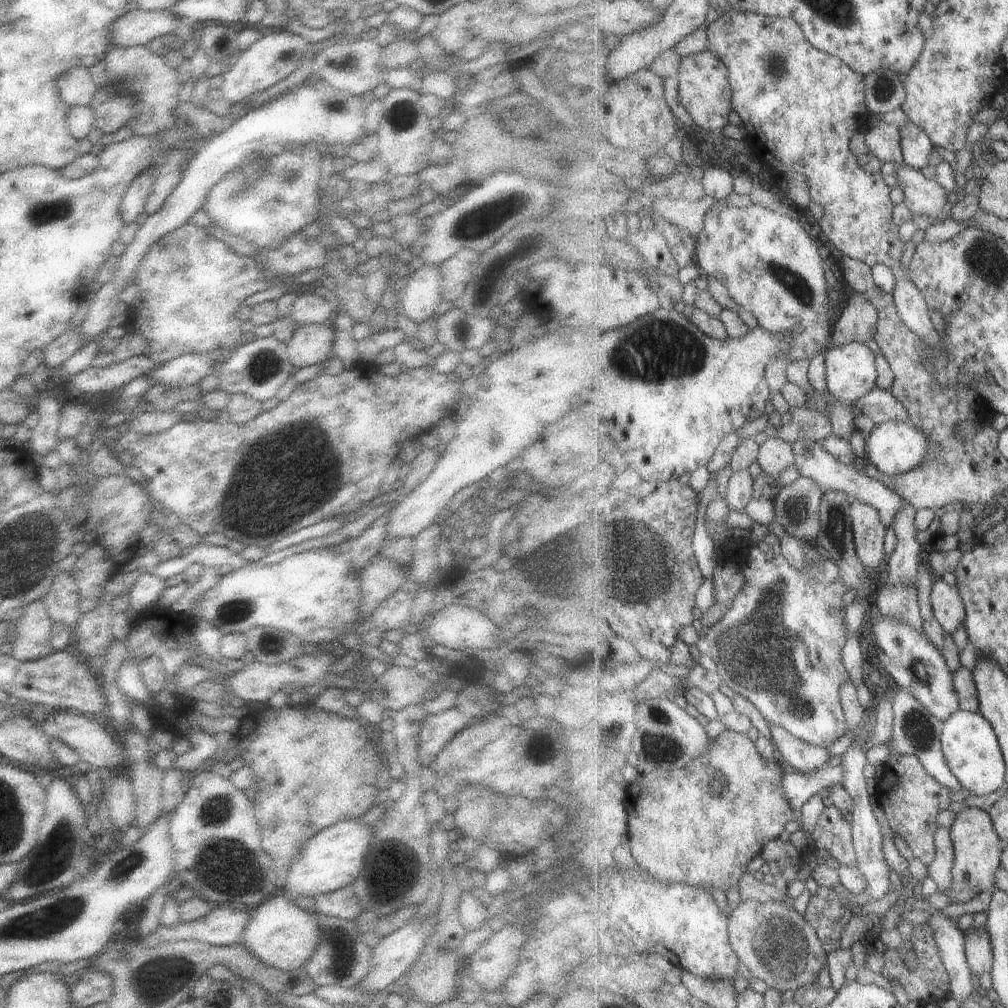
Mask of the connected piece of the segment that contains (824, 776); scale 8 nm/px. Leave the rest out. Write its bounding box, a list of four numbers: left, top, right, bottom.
[782,761,845,812]

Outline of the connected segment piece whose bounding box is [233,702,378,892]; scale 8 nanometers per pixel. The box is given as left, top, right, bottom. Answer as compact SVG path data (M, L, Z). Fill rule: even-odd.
M308 702L305 705L291 705L287 704L283 707L274 709L268 704L261 705L258 711L249 713L249 715L240 720L240 730L236 736L236 746L233 754L239 754L247 765L254 773L253 788L257 790L257 798L252 802L254 819L257 823L260 832L261 848L270 856L271 866L273 872L276 874L277 892L284 887L286 883L286 876L288 873L288 864L291 858L299 852L299 848L309 840L309 836L315 836L319 830L331 826L337 820L347 820L347 818L361 818L375 802L377 798L377 786L375 786L375 778L377 778L377 760L378 756L375 753L375 742L372 741L371 732L368 729L360 726L358 720L346 719L342 716L327 712L319 708L313 702Z

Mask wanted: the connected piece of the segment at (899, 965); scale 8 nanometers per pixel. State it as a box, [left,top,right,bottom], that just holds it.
[880,923,951,1006]

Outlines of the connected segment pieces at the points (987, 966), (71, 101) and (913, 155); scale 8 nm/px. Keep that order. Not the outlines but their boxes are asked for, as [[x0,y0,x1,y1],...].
[[966,924,994,976],[54,65,97,107],[899,121,933,170]]

